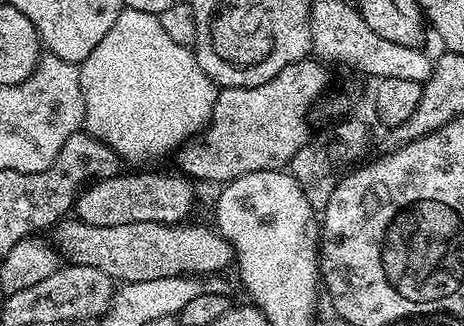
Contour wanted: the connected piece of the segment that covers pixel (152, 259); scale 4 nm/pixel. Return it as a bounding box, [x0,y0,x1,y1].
[54,218,234,284]

